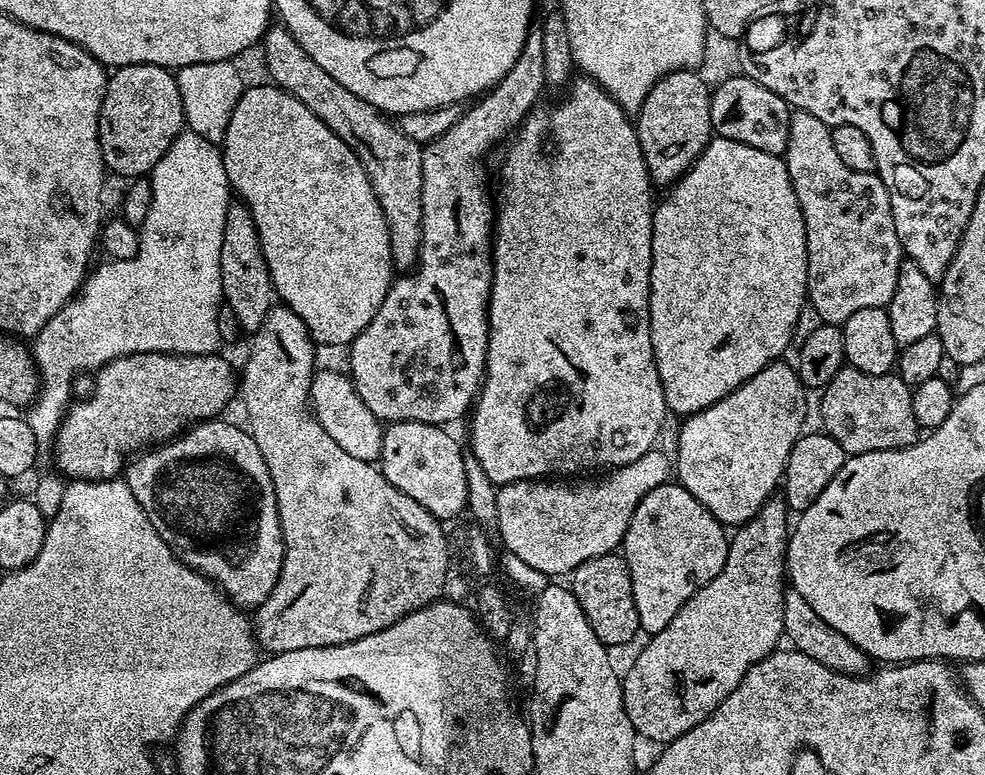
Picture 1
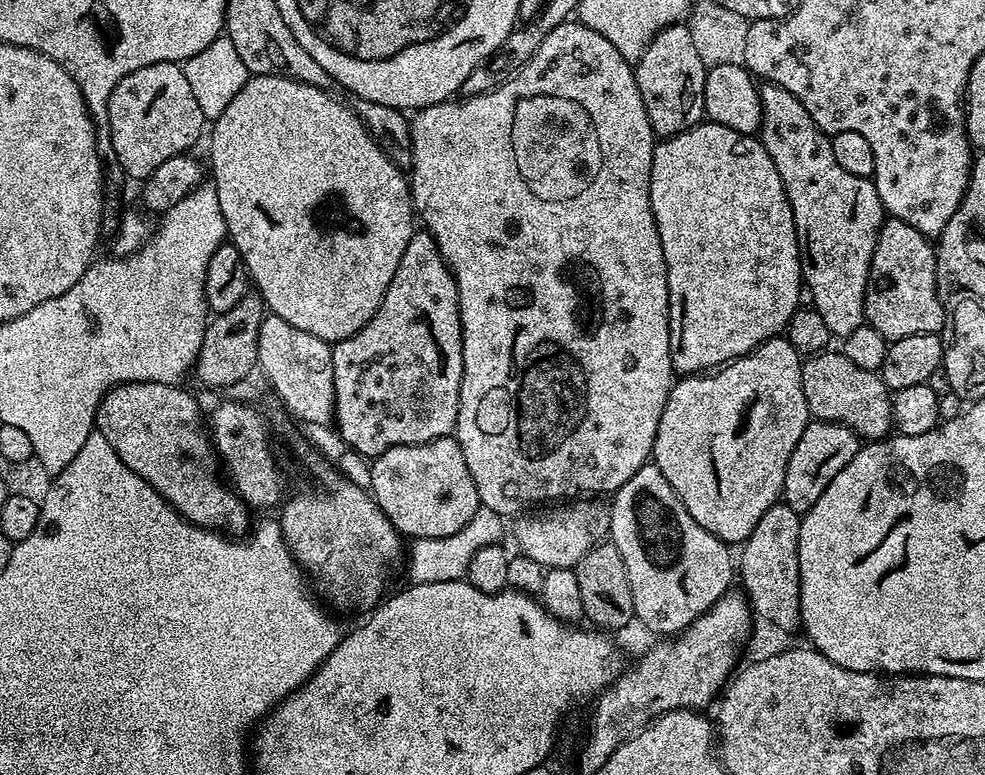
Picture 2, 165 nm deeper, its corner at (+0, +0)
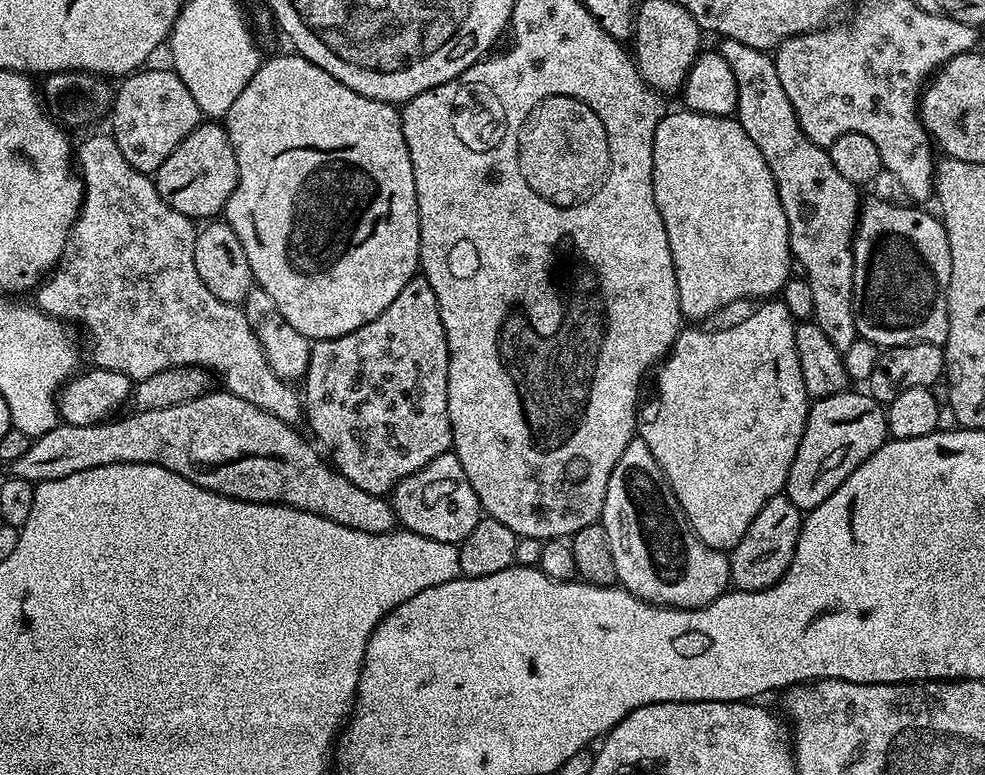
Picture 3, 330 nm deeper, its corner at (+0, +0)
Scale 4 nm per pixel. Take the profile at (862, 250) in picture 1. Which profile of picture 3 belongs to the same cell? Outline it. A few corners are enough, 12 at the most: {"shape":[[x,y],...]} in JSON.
{"shape":[[721,39],[734,113],[778,186],[812,320],[858,339],[862,199],[812,144],[776,61]]}

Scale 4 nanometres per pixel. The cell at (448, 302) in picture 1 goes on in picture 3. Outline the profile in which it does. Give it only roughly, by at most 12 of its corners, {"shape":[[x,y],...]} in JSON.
{"shape":[[412,277],[312,344],[302,412],[366,494],[452,447],[438,298]]}

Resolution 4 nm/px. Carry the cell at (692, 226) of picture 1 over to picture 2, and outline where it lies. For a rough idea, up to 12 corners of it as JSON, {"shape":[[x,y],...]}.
{"shape":[[755,135],[652,149],[670,354],[704,374],[801,307],[800,243]]}

